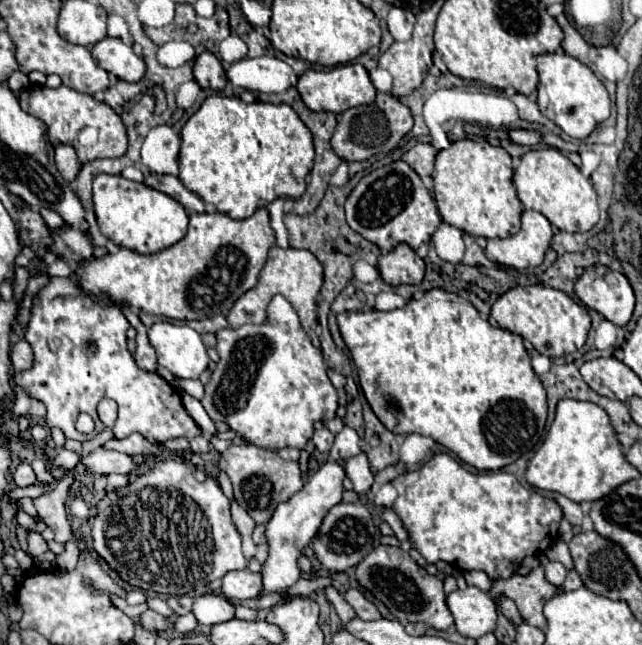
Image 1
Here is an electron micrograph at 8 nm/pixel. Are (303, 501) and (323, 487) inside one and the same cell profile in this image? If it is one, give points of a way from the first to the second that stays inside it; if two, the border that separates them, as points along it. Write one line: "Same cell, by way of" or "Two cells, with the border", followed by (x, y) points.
Same cell, by way of (320, 497)

